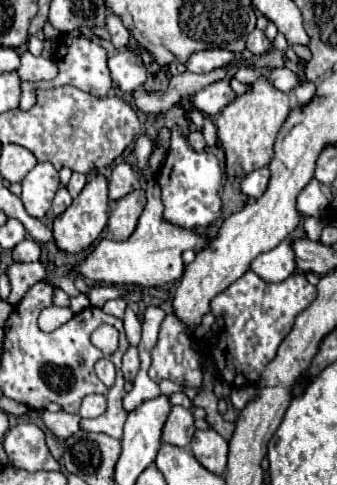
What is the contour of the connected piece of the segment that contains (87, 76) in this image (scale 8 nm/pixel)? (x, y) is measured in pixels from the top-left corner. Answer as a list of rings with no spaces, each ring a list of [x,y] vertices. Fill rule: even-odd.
[[[62,36],[60,44],[58,44],[58,52],[54,56],[54,62],[58,64],[60,72],[54,80],[50,82],[40,82],[40,84],[30,84],[30,82],[24,82],[24,90],[22,90],[22,98],[20,98],[20,108],[22,110],[28,110],[36,104],[36,94],[34,90],[36,88],[58,88],[58,86],[74,86],[74,88],[80,88],[88,94],[96,94],[98,98],[104,98],[110,88],[112,88],[112,78],[110,78],[110,72],[108,72],[108,54],[104,50],[104,46],[92,42],[92,40],[86,40],[86,38],[72,38],[72,36]]]

